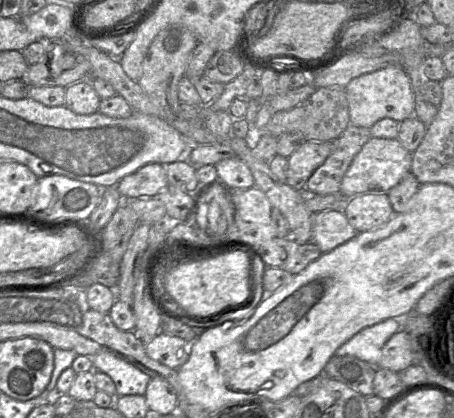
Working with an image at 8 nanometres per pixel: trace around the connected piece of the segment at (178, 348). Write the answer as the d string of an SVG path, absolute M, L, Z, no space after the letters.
M159 332L152 340L145 342L145 349L151 359L178 369L189 359L190 345L182 338Z

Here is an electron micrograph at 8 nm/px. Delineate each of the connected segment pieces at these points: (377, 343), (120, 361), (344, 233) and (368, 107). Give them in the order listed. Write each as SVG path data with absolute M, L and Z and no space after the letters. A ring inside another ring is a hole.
M389 318L366 327L341 345L336 356L354 356L377 368L385 343L401 329L401 319Z
M111 350L90 356L93 370L107 374L114 382L117 396L144 395L151 377Z
M329 209L313 215L312 241L322 253L332 251L357 235L342 209Z
M390 65L352 79L344 88L349 105L350 124L370 128L383 118L402 122L414 116L411 78L400 65Z

